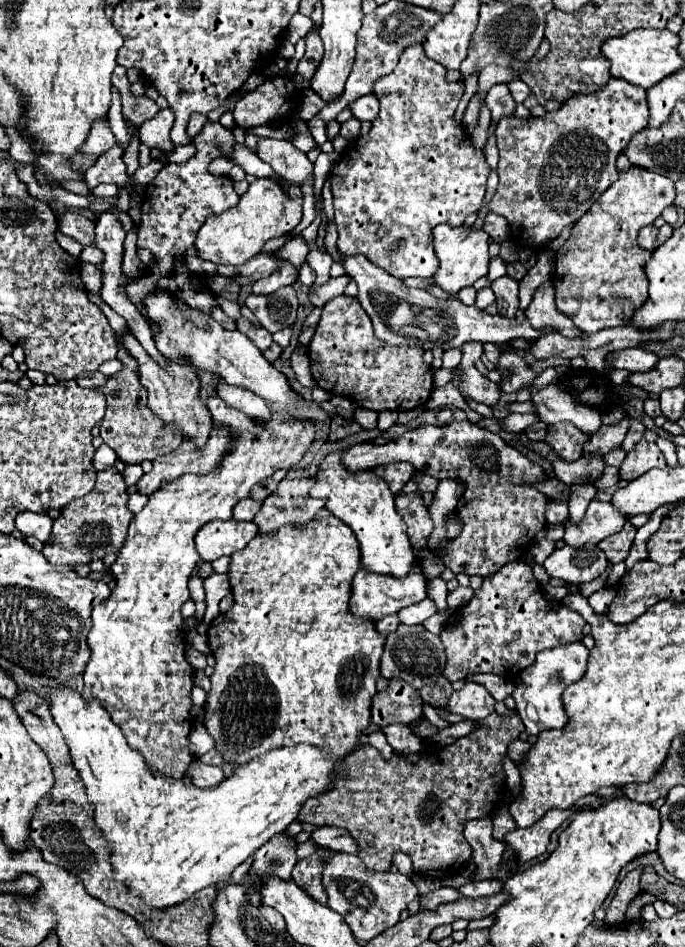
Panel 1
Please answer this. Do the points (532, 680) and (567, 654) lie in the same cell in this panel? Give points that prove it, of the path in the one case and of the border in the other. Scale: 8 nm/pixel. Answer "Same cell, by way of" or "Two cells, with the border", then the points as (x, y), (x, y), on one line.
Same cell, by way of (550, 668)

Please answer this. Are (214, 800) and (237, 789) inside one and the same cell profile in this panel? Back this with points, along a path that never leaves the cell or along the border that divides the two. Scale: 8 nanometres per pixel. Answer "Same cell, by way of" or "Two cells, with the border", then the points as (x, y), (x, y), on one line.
Same cell, by way of (227, 797)

